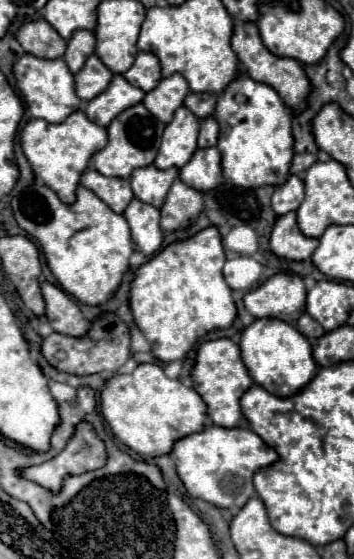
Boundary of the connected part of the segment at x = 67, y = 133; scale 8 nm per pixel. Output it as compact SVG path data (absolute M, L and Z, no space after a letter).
M77 109L63 123L47 123L43 119L29 119L21 129L21 147L31 163L37 179L49 185L63 203L71 205L75 201L75 187L81 173L89 167L89 157L105 145L107 129L89 121L87 115Z

